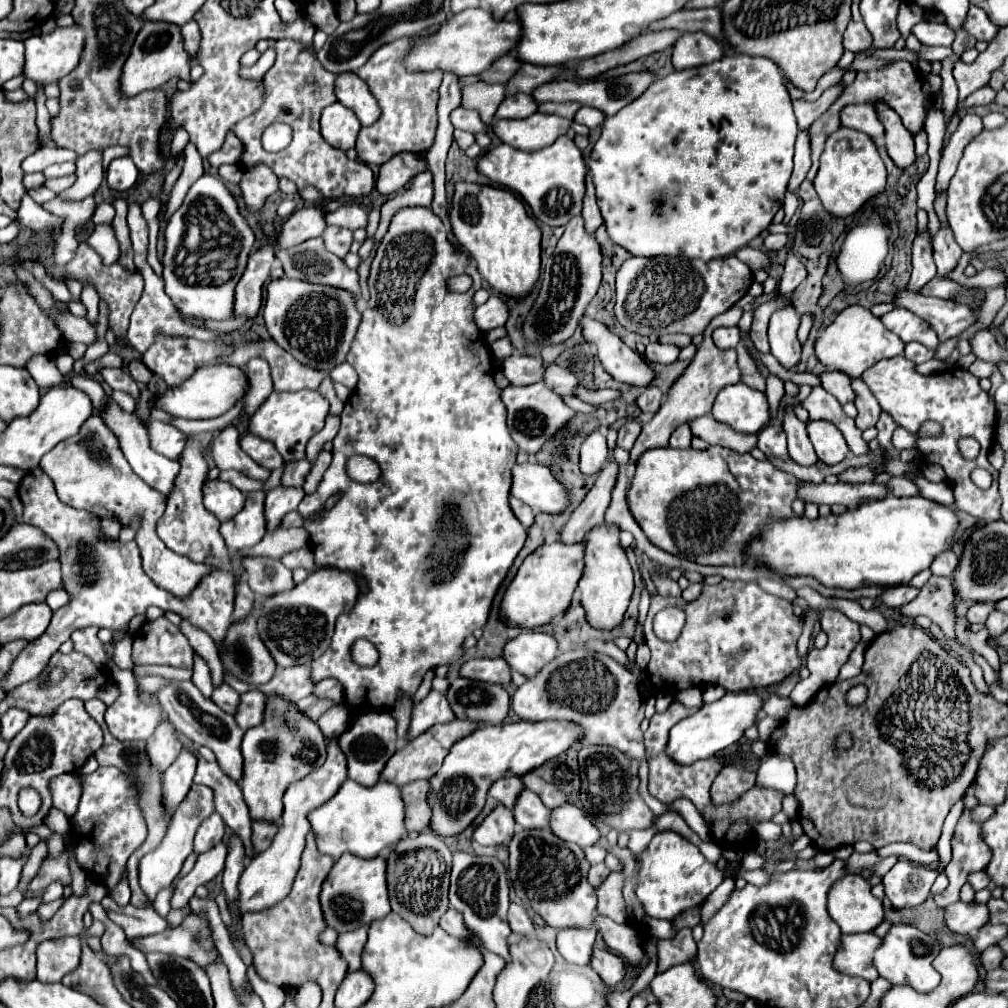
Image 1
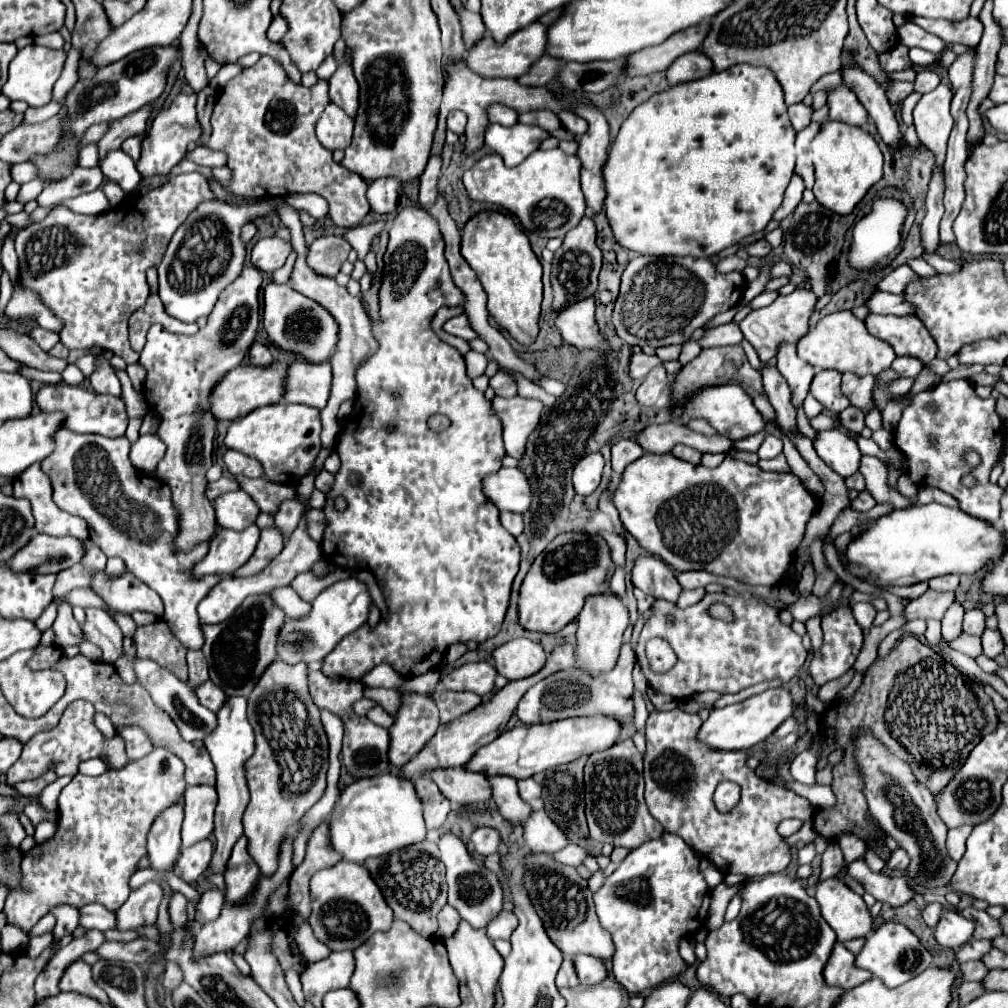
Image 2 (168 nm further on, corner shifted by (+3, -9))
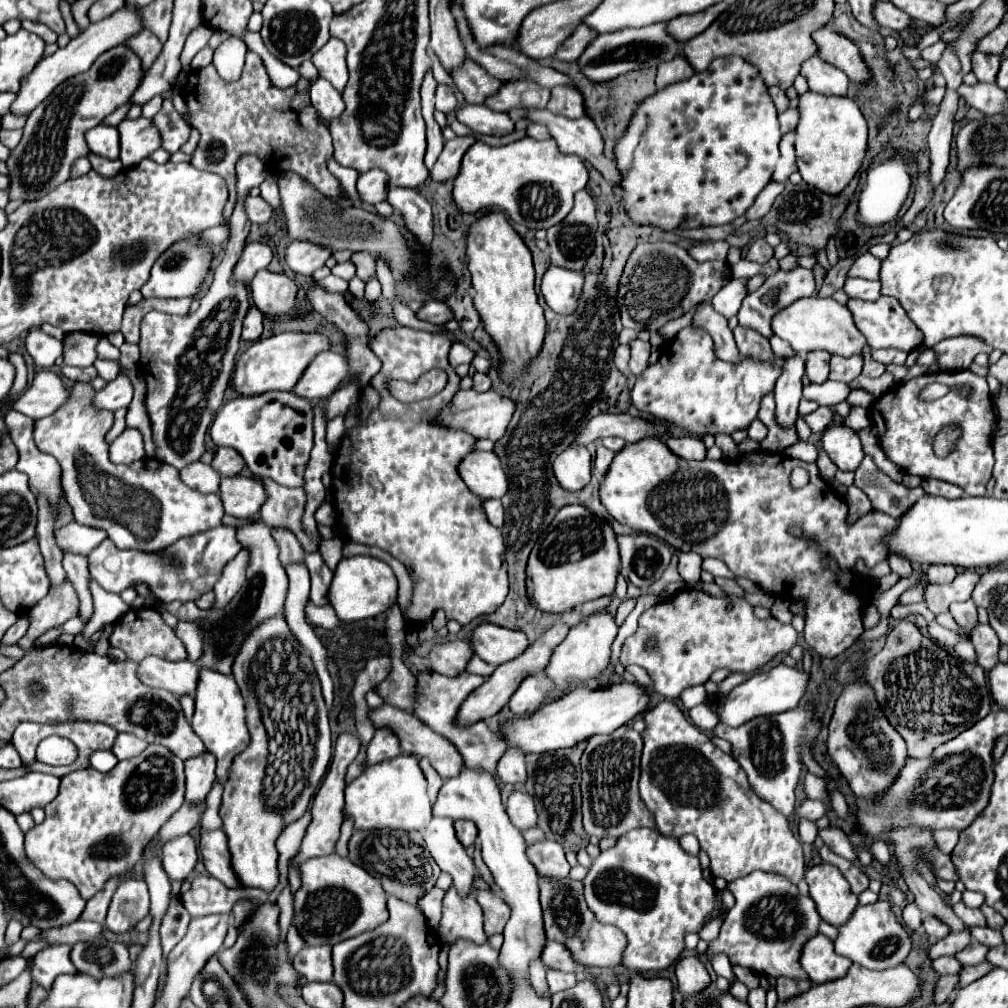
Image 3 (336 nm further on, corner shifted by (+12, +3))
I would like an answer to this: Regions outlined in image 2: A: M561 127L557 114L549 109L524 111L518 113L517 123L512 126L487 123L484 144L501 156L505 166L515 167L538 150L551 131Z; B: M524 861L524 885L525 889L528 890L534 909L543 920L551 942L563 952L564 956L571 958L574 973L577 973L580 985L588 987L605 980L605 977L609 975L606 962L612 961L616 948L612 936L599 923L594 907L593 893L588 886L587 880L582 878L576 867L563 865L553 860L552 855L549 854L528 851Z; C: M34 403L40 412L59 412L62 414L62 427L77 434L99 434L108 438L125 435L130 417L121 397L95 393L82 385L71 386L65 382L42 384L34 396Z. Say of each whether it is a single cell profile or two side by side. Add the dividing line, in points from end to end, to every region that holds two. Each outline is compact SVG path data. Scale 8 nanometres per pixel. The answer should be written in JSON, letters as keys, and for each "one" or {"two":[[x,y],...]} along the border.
{"A":{"two":[[517,123],[538,126],[548,133]]},"B":{"two":[[571,958],[577,952],[581,952],[594,955],[605,962]]},"C":"one"}

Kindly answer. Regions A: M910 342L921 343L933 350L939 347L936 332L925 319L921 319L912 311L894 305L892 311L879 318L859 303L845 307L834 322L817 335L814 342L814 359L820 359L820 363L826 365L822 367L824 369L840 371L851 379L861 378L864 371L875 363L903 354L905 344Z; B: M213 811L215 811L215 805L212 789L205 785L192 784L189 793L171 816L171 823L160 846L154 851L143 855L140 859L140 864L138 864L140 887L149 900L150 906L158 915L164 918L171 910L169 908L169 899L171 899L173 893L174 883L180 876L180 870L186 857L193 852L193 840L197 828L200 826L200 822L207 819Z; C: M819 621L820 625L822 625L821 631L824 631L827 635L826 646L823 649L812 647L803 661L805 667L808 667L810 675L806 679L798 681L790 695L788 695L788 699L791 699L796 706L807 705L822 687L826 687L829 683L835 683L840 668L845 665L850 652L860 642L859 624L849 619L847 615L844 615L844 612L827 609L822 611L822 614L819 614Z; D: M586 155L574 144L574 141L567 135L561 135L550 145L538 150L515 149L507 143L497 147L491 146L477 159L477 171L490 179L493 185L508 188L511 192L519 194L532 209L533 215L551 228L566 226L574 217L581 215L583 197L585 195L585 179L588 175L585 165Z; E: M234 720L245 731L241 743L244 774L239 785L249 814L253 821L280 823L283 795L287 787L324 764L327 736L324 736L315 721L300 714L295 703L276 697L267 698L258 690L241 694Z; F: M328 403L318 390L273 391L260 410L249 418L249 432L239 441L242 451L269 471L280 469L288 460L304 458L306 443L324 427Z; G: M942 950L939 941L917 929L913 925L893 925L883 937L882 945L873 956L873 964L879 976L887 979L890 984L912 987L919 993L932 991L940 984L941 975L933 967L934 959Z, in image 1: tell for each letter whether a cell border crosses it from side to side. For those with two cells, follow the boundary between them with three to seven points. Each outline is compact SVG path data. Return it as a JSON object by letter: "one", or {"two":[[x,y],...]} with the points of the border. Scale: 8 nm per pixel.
{"A":{"two":[[881,318],[881,322],[905,343]]},"B":{"two":[[173,882],[170,886],[162,889],[150,903]]},"C":"one","D":"one","E":{"two":[[267,698],[263,710],[263,720],[258,725],[251,726],[245,732]]},"F":{"two":[[249,432],[269,440],[285,461]]},"G":"one"}

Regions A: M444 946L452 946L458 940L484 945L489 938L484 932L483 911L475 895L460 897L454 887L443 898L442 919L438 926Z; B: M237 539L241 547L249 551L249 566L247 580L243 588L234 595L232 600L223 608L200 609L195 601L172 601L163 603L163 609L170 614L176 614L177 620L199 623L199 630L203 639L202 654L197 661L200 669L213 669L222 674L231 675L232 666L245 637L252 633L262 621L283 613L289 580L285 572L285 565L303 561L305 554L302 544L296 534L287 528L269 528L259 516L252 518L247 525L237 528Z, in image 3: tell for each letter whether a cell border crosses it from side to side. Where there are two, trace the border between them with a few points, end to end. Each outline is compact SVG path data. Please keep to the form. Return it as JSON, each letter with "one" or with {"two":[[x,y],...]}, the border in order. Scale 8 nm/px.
{"A":"one","B":{"two":[[271,529],[271,535],[278,548],[278,559],[284,565]]}}

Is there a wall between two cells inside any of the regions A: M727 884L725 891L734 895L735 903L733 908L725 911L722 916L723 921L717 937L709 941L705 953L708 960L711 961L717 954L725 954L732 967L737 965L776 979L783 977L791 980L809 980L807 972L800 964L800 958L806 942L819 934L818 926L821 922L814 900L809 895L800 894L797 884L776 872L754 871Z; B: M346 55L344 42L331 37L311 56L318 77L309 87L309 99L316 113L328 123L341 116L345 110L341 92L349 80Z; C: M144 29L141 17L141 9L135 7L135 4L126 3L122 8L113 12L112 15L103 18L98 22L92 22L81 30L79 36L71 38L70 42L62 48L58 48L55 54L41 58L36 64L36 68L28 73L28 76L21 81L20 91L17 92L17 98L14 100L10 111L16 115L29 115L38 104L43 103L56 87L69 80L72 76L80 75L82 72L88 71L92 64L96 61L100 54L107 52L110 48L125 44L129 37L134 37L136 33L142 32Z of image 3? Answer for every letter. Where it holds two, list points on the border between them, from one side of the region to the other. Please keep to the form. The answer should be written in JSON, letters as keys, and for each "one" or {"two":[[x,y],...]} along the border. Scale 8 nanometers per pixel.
{"A":"one","B":{"two":[[318,77],[323,77],[340,93]]},"C":"one"}

